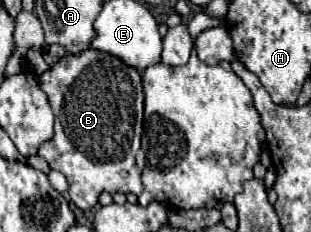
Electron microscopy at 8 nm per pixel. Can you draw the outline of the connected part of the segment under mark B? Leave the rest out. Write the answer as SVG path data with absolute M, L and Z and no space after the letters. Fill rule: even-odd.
M88 49L82 55L64 55L58 63L52 65L50 71L38 77L38 83L50 97L56 123L54 137L46 141L38 155L44 157L50 169L56 169L66 175L70 189L68 195L82 211L88 211L98 205L98 195L102 191L114 193L134 193L140 195L144 185L140 181L140 169L136 167L136 153L140 149L142 137L142 113L144 113L144 93L142 93L142 77L136 69L124 65L118 57L102 53L98 49Z

